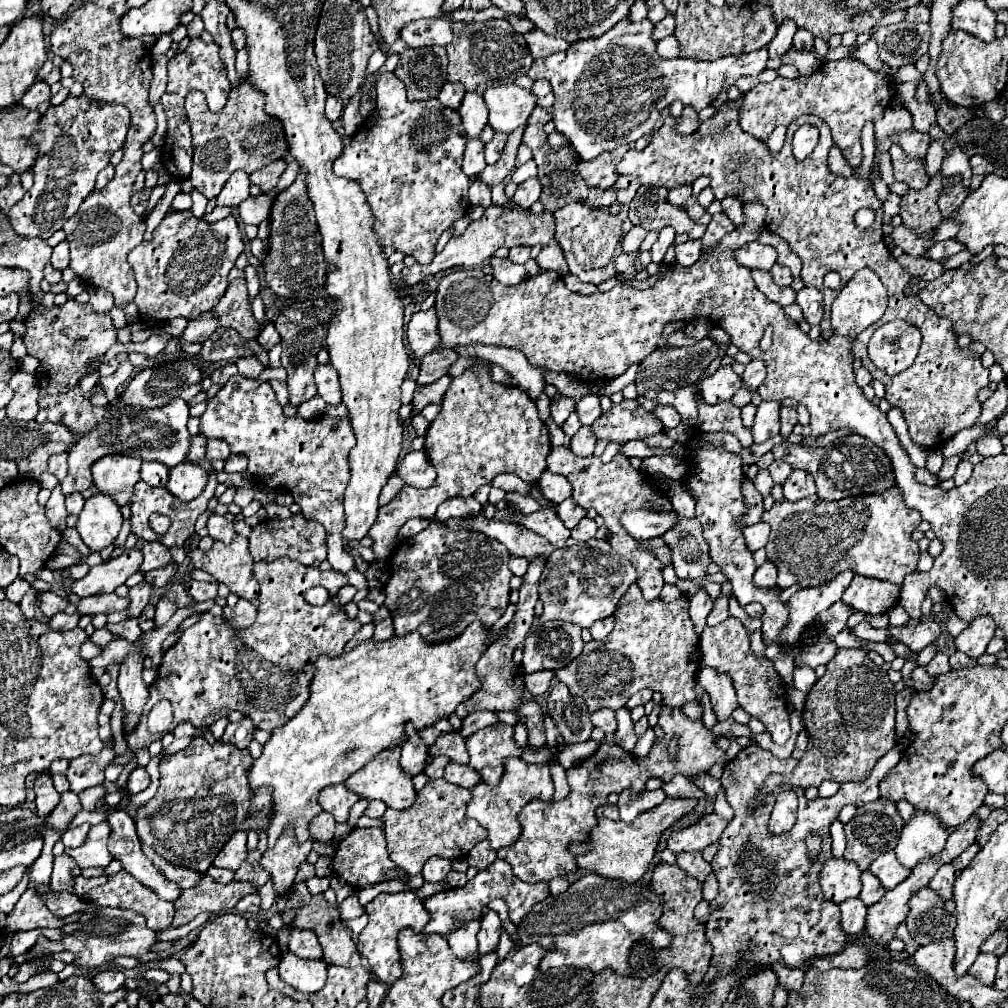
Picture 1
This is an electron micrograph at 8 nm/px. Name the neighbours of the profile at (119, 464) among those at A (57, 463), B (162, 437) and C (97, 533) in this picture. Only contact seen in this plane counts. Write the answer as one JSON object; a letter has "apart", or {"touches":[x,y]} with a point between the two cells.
{"A":"apart","B":{"touches":[110,454]},"C":{"touches":[109,496]}}

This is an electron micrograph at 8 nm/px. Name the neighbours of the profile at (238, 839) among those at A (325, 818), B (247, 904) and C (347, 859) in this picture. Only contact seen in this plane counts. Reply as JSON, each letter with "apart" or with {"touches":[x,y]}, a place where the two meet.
{"A":"apart","B":"apart","C":"apart"}

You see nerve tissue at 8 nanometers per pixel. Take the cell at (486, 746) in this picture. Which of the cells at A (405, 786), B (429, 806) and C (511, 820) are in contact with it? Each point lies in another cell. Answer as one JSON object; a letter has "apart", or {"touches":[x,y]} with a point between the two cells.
{"A":"apart","B":"apart","C":{"touches":[503,772]}}

